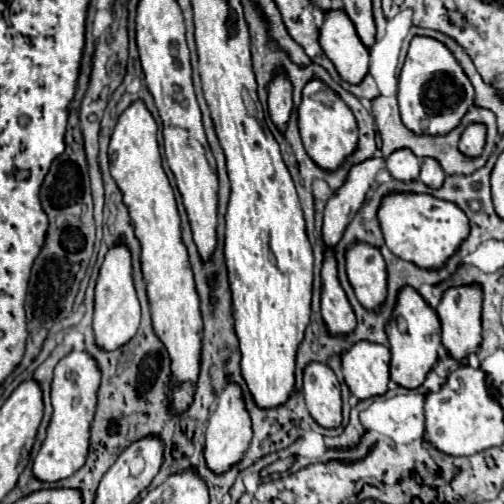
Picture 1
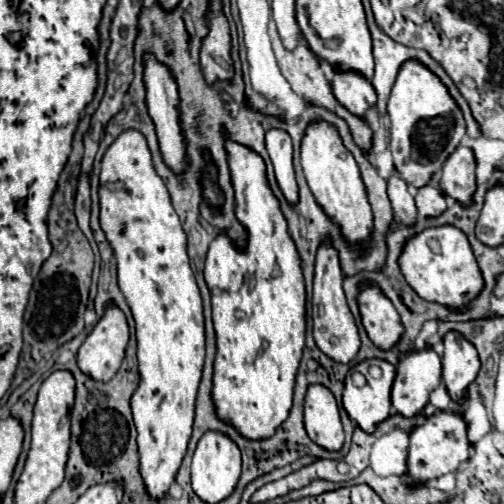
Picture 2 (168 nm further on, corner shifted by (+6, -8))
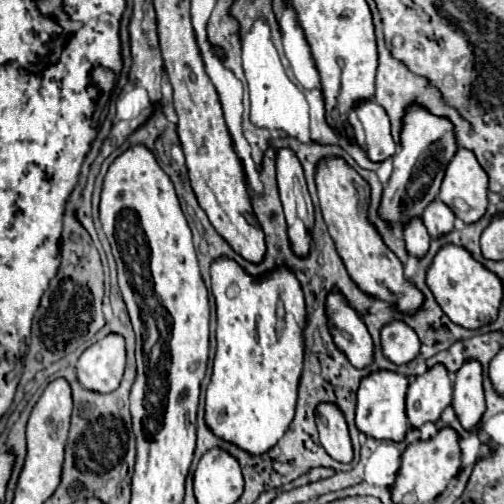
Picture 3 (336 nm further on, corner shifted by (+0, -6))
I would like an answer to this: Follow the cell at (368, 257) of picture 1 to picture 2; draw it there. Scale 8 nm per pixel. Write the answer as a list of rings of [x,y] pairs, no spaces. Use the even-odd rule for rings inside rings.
[[[364,282],[358,292],[358,308],[368,338],[378,348],[392,348],[402,334],[402,324],[392,302],[380,292],[378,286]]]

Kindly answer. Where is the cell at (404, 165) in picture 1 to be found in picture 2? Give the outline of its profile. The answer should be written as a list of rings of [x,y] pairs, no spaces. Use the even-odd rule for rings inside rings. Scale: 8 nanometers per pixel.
[[[390,176],[388,178],[388,198],[392,202],[392,210],[394,216],[406,224],[412,226],[416,222],[416,204],[414,204],[414,196],[408,190],[408,184],[404,184],[404,180],[400,180],[400,176]]]

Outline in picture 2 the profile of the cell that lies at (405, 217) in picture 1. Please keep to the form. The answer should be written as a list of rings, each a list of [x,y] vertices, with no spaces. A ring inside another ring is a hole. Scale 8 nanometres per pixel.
[[[452,224],[426,228],[414,234],[404,242],[398,266],[406,278],[406,282],[416,290],[418,296],[430,302],[440,302],[450,308],[464,310],[464,306],[482,290],[484,280],[478,270],[476,258],[468,244],[468,238],[460,228]]]

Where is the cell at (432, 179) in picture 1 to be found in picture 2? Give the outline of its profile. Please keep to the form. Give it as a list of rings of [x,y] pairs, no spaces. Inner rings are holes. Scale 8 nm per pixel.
[[[426,184],[424,188],[416,190],[416,208],[420,216],[438,216],[446,210],[444,196],[438,186]]]

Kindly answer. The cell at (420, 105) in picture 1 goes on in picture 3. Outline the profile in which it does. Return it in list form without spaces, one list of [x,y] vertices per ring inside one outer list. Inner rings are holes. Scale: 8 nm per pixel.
[[[410,106],[404,116],[402,128],[402,144],[398,154],[394,156],[394,172],[384,186],[382,202],[380,202],[380,218],[390,224],[390,228],[404,228],[410,220],[420,218],[424,208],[436,200],[444,170],[450,158],[456,154],[456,136],[454,126],[446,118],[432,116],[428,110],[420,106]]]

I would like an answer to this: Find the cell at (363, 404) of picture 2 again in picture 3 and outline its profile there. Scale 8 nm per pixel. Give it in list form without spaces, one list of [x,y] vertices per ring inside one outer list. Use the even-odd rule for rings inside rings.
[[[380,370],[370,374],[362,380],[358,390],[358,406],[356,406],[356,428],[372,438],[378,440],[392,440],[402,442],[408,430],[408,418],[404,412],[404,400],[406,400],[406,388],[408,378],[400,376],[396,372]]]

